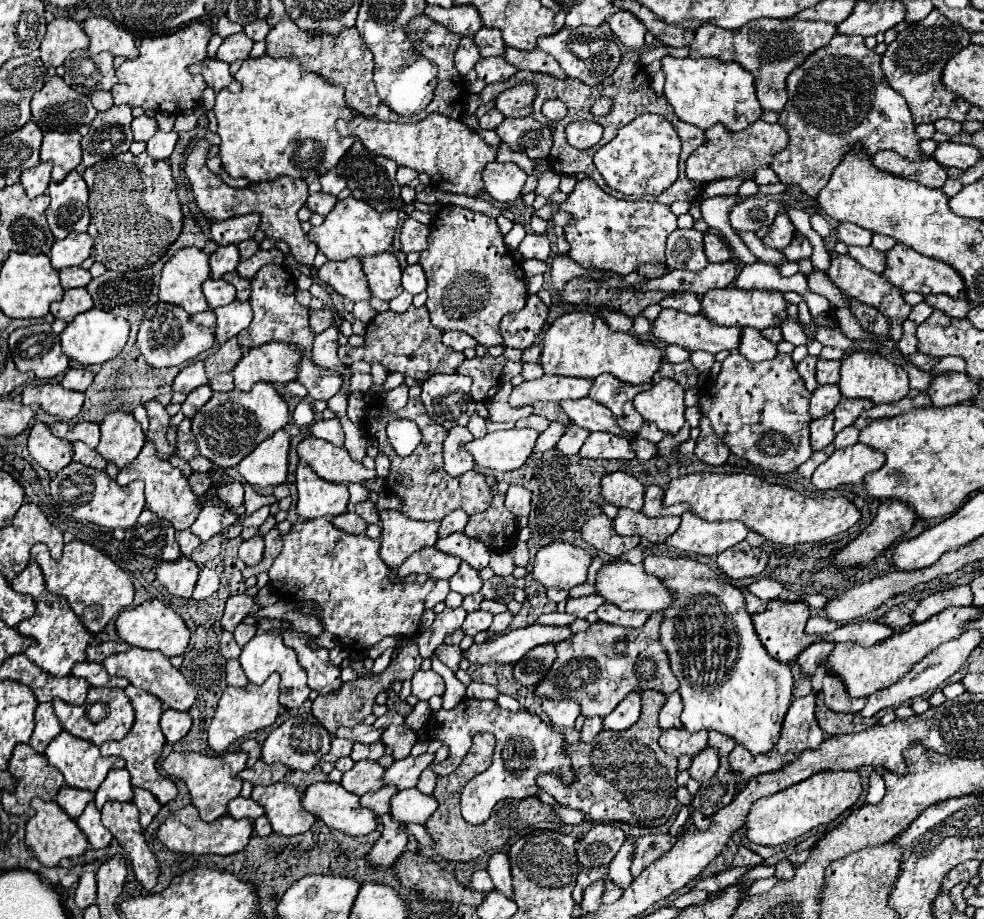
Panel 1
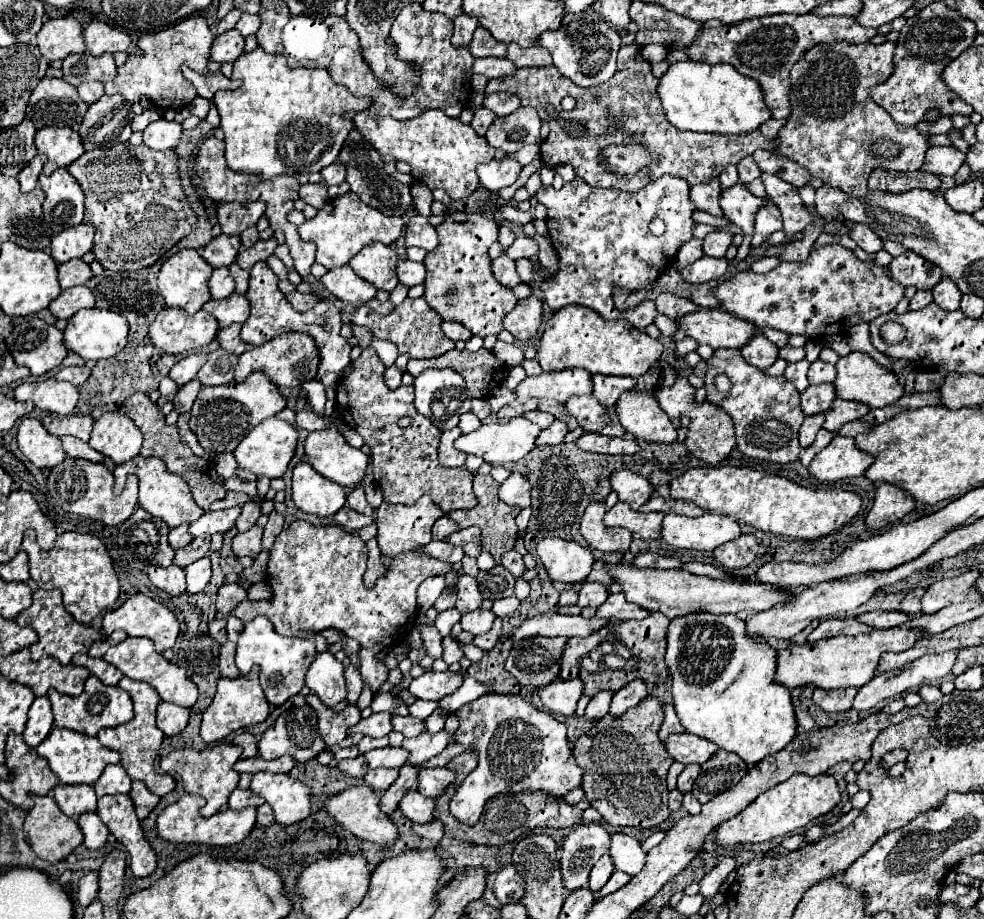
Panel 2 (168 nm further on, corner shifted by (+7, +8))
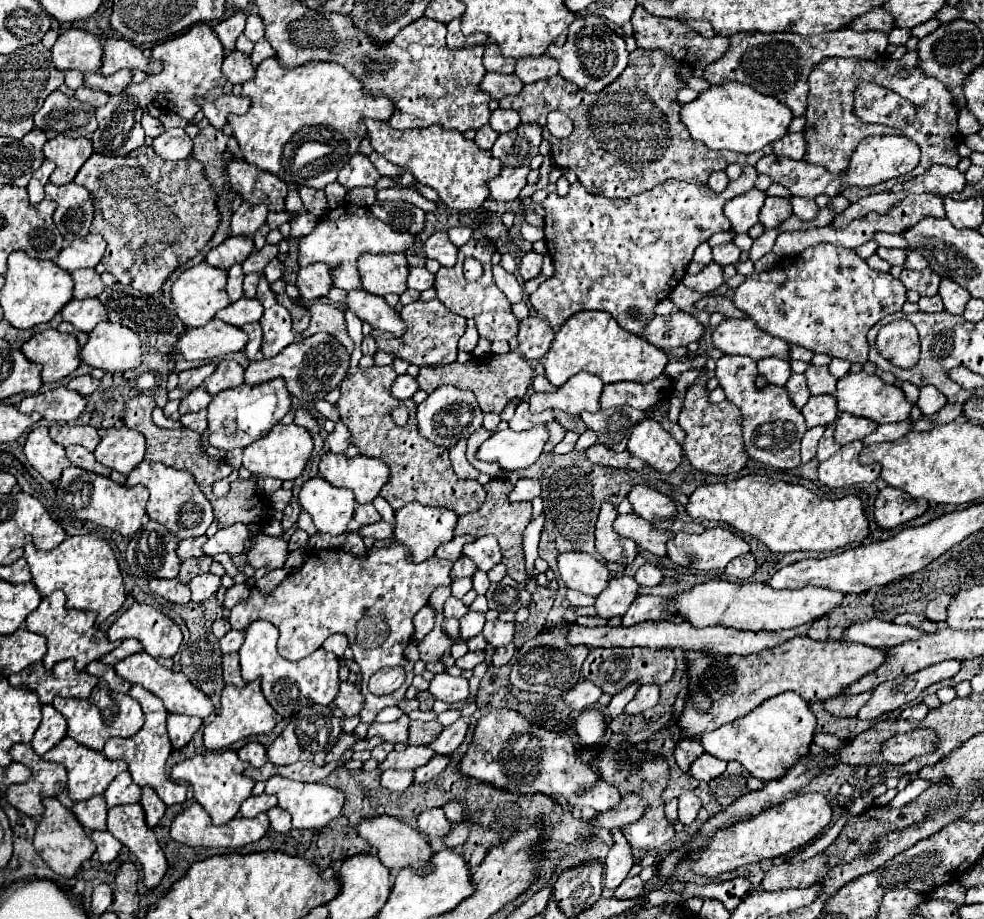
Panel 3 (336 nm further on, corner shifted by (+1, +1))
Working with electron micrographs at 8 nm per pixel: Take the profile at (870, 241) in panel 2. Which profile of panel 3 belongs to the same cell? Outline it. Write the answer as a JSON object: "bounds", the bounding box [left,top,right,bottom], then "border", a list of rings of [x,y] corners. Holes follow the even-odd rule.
{"bounds":[878,247,906,267],"border":[[[878,247],[878,257],[884,259],[884,261],[888,261],[890,265],[904,267],[906,251],[902,251],[902,249],[886,249],[886,247]]]}

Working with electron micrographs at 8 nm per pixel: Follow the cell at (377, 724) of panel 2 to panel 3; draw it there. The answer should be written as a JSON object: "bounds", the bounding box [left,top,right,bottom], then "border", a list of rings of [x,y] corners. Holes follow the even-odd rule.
{"bounds":[368,715,410,743],"border":[[[402,715],[398,721],[392,721],[392,723],[370,725],[368,737],[380,735],[388,743],[408,743],[408,727],[410,727],[410,717]]]}

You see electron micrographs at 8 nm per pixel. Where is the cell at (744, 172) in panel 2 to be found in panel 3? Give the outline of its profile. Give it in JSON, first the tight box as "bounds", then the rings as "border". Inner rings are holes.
{"bounds":[528,167,756,335],"border":[[[744,167],[742,175],[718,195],[708,185],[686,181],[666,181],[626,201],[592,195],[580,181],[570,185],[566,197],[550,193],[542,201],[546,209],[544,239],[556,275],[528,297],[530,307],[554,331],[574,313],[600,309],[610,313],[622,329],[640,335],[642,325],[654,317],[654,305],[668,297],[686,275],[694,249],[714,233],[732,229],[722,211],[724,203],[750,191],[756,175],[754,167]],[[632,311],[638,311],[640,317],[634,317]]]}

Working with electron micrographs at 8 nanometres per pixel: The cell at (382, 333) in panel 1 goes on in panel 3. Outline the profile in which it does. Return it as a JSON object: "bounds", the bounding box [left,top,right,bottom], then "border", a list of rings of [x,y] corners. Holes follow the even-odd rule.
{"bounds":[372,299,466,367],"border":[[[438,299],[414,301],[410,305],[404,305],[402,319],[406,321],[406,327],[408,327],[404,337],[390,337],[390,333],[382,333],[380,329],[372,331],[372,337],[376,339],[382,351],[392,353],[394,357],[404,359],[406,363],[414,363],[418,367],[436,367],[436,365],[448,365],[456,361],[458,339],[466,331],[466,319],[450,313]]]}

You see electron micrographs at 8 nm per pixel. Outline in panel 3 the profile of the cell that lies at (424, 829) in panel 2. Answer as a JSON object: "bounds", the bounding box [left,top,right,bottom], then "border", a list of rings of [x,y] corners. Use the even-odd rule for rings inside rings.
{"bounds":[442,823,470,849],"border":[[[460,823],[460,825],[454,825],[452,833],[448,833],[448,837],[444,837],[442,841],[444,841],[444,845],[446,845],[446,847],[454,849],[454,847],[460,847],[460,845],[464,845],[464,843],[466,843],[468,833],[470,833],[468,823]]]}

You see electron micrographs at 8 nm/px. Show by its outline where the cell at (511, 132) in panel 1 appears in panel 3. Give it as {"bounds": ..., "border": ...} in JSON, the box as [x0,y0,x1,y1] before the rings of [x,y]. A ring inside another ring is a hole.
{"bounds":[490,125,542,165],"border":[[[518,125],[514,131],[504,133],[496,139],[490,149],[492,157],[498,157],[502,165],[530,165],[532,157],[538,155],[542,141],[542,127],[538,125]]]}

